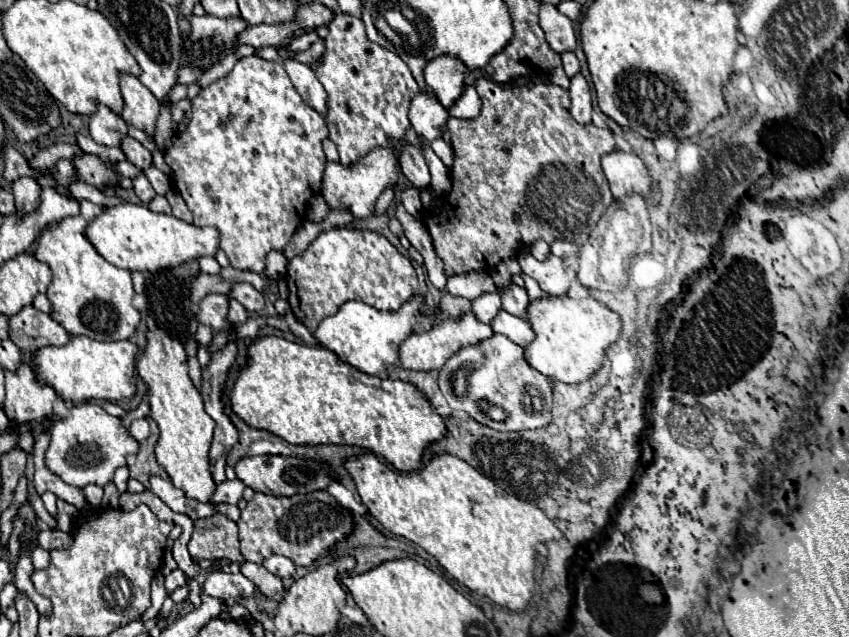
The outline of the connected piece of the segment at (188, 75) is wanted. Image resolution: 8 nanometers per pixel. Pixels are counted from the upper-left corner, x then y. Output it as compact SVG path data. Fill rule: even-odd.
M180 67L178 71L178 83L180 85L192 85L200 77L200 71L188 71L188 67Z

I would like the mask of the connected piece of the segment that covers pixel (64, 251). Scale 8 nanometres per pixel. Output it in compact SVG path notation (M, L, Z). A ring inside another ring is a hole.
M80 201L80 215L62 219L60 223L42 231L36 241L34 257L46 263L52 271L52 281L46 289L46 297L52 305L50 317L60 323L70 335L90 337L94 341L122 341L130 339L140 321L140 313L132 305L134 289L130 271L118 269L98 255L88 243L84 227L100 215L102 207L92 201ZM112 309L112 313L110 313Z

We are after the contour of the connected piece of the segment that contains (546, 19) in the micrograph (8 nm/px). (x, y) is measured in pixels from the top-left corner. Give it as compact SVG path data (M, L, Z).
M540 5L538 17L540 17L540 27L546 35L546 43L550 45L552 51L556 53L574 51L576 47L574 27L566 15L562 15L554 5Z

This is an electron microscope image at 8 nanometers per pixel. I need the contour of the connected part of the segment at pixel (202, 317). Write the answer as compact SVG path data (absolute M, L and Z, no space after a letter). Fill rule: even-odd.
M206 295L198 305L198 321L212 327L214 331L226 331L226 311L228 311L228 299L226 295Z

